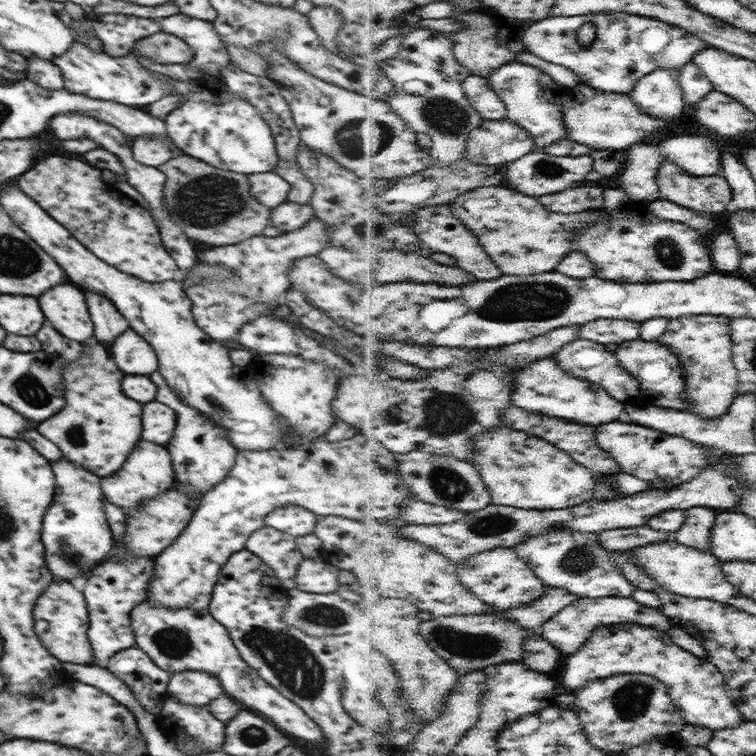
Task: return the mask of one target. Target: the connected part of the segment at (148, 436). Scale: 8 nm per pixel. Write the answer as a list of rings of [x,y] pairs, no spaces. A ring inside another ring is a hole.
[[[161,402],[143,404],[141,432],[142,440],[166,446],[174,434],[176,412]]]

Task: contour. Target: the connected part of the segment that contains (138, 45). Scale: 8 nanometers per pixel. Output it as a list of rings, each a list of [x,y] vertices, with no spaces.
[[[152,34],[135,42],[132,51],[136,56],[154,60],[156,64],[186,64],[193,59],[193,52],[180,40],[170,34]]]

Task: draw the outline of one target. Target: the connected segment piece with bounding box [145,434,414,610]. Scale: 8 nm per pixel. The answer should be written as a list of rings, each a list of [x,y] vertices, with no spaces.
[[[360,434],[340,442],[320,439],[290,449],[237,450],[234,466],[226,478],[204,494],[188,526],[170,546],[155,555],[146,602],[168,608],[208,609],[221,566],[231,554],[244,549],[248,537],[265,526],[264,517],[281,506],[301,506],[317,516],[340,516],[357,521],[383,519],[396,523],[403,518],[403,510],[409,507],[409,500],[414,497],[411,486],[400,472],[398,456],[394,452],[383,442]]]

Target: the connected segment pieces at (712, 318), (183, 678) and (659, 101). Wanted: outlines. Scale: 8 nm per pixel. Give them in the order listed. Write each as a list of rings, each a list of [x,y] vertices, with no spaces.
[[[702,314],[698,316],[687,316],[671,319],[668,332],[661,338],[661,341],[668,346],[674,347],[679,358],[682,358],[683,366],[686,366],[687,378],[687,402],[692,412],[699,414],[702,418],[718,418],[726,416],[735,404],[739,395],[740,371],[735,363],[735,350],[733,349],[733,318],[717,316],[714,314]]]
[[[206,672],[174,673],[167,686],[167,696],[184,705],[207,707],[212,700],[225,695],[219,682]]]
[[[660,68],[644,77],[631,95],[652,116],[669,120],[678,119],[687,104],[681,70],[669,68]]]

